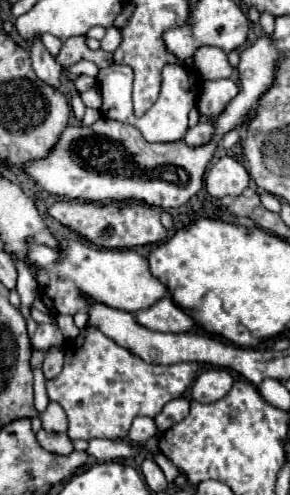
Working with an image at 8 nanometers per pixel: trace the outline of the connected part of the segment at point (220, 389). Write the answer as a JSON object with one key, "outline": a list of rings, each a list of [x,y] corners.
{"outline":[[[224,368],[209,369],[197,376],[191,388],[193,400],[201,404],[211,404],[221,400],[233,386],[233,376]]]}

